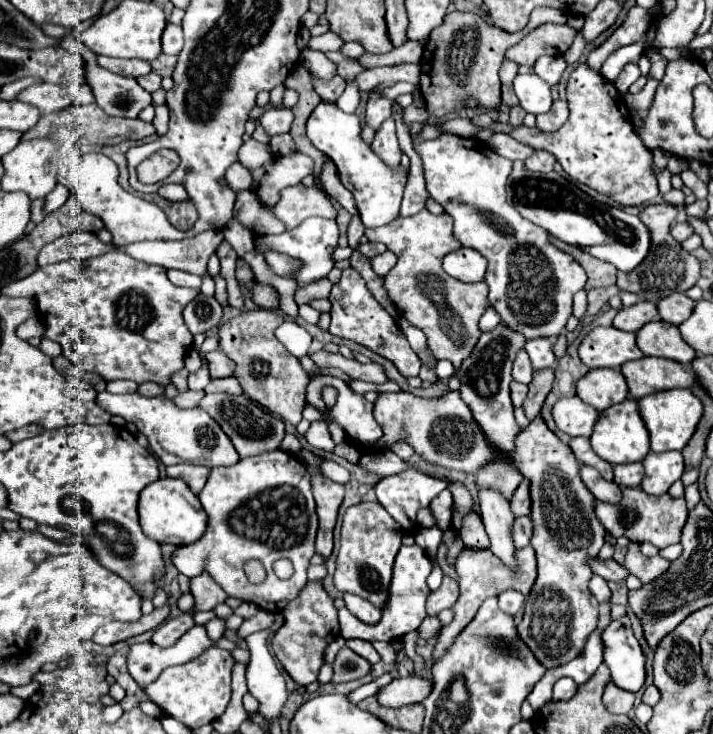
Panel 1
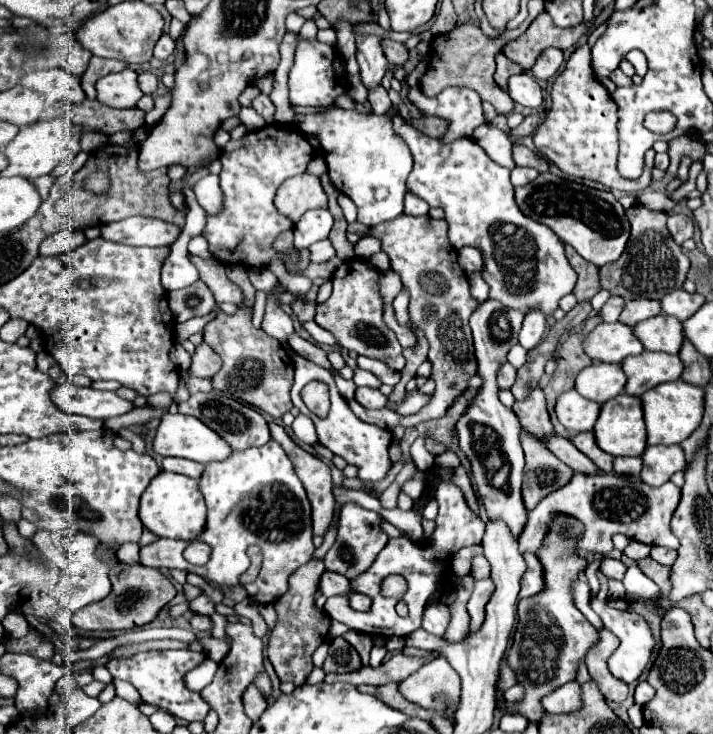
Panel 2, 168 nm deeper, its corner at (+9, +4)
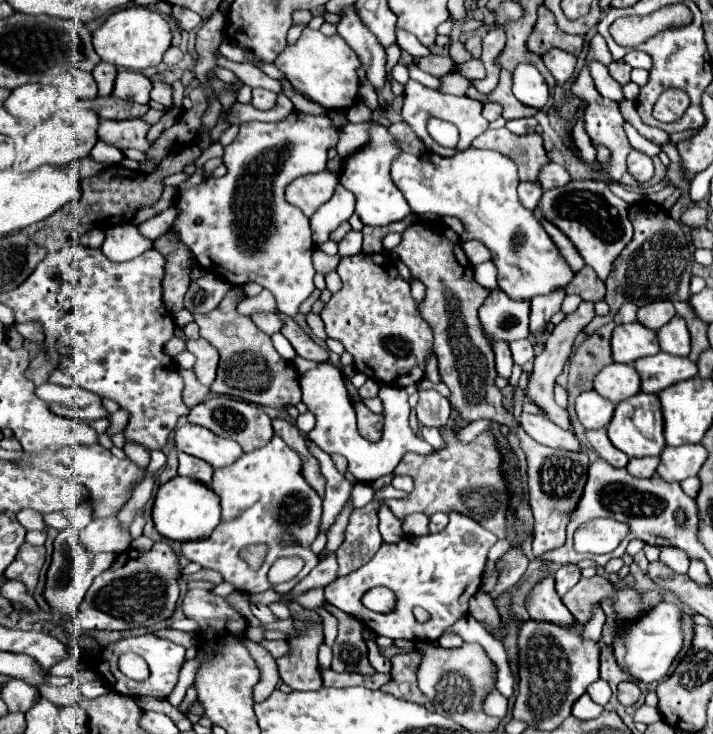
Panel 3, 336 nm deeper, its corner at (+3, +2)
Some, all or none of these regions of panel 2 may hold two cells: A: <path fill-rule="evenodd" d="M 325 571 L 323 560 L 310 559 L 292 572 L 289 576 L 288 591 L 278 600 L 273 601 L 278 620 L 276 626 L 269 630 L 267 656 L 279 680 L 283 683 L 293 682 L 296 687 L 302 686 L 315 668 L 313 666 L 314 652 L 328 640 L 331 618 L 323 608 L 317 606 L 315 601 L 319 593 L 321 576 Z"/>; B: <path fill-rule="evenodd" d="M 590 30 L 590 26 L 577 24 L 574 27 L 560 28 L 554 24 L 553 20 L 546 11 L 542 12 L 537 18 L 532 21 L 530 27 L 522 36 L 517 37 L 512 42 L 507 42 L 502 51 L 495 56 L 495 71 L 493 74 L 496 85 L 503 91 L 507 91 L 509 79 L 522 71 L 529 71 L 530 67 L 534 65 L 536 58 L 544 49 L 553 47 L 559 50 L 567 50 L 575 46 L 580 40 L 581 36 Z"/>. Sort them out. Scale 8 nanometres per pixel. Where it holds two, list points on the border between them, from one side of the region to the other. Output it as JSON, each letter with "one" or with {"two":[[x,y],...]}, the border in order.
{"A":"one","B":{"two":[[501,52],[517,63],[523,70]]}}

